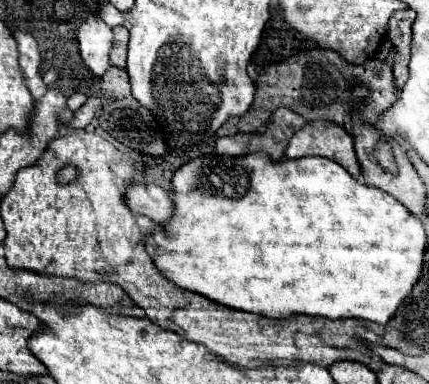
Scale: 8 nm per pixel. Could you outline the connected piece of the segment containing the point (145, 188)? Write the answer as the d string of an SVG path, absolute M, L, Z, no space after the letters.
M131 183L125 191L125 203L133 213L151 217L155 223L165 223L173 215L173 201L169 191L153 183Z

